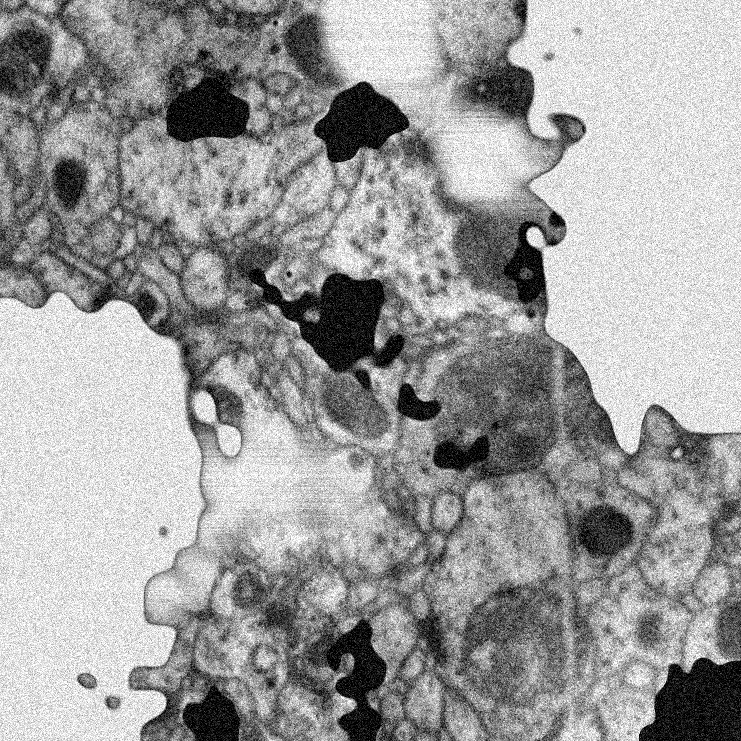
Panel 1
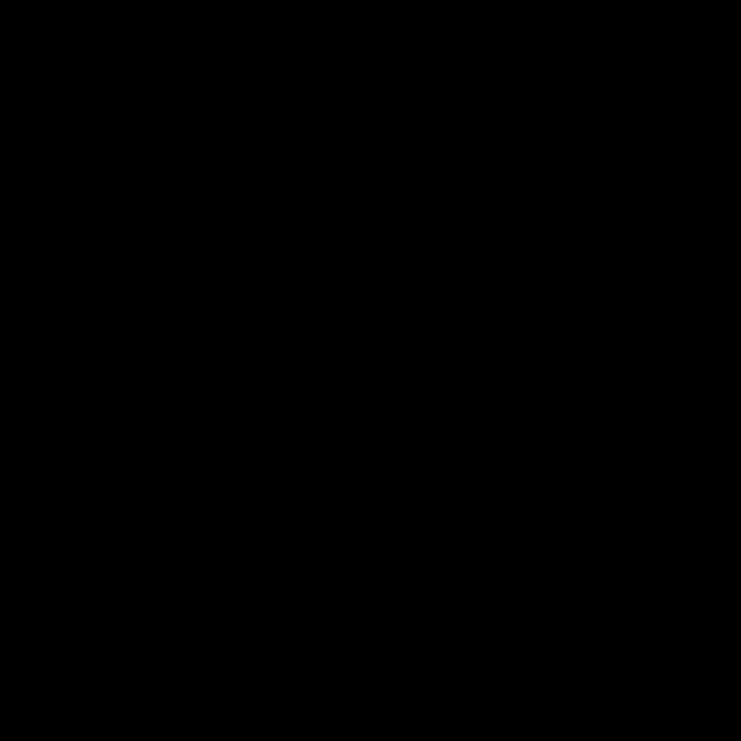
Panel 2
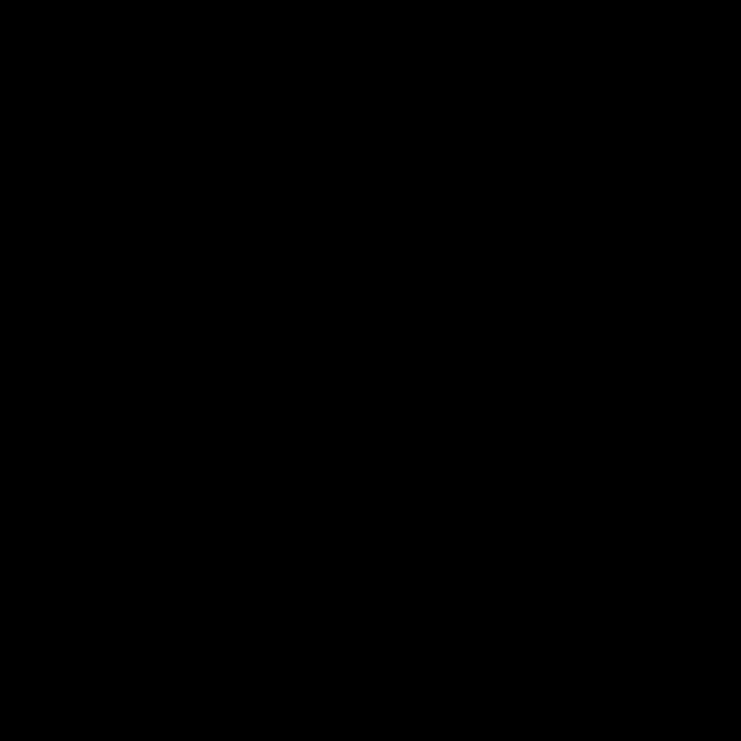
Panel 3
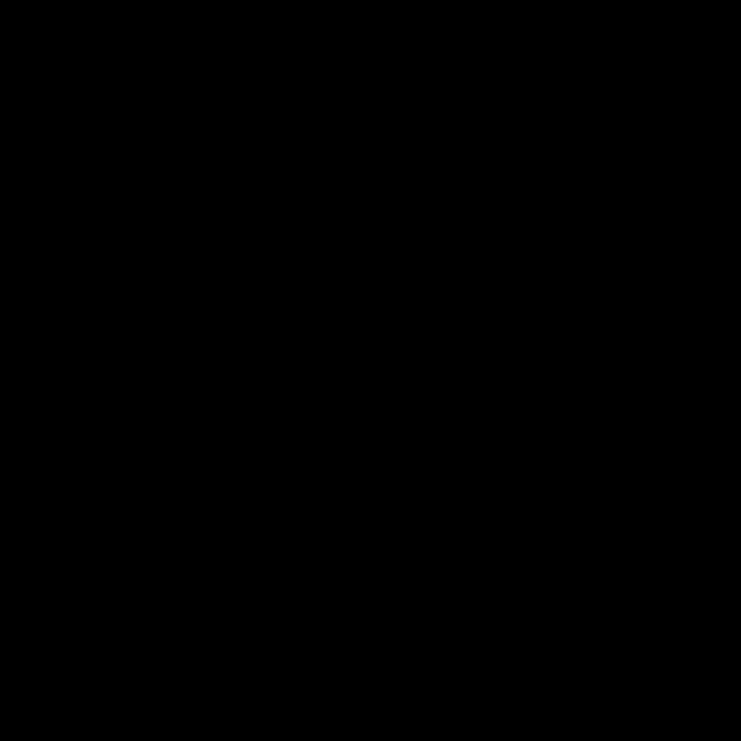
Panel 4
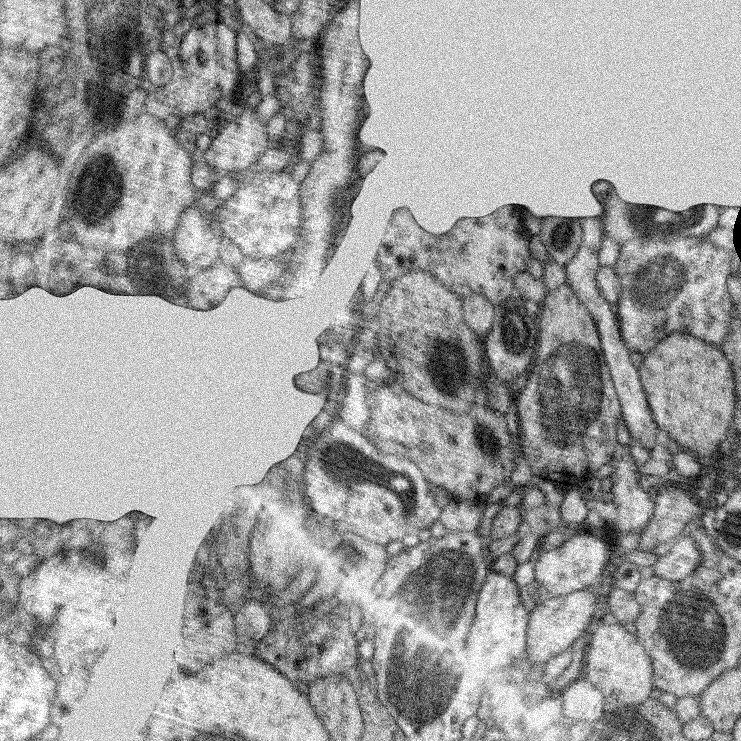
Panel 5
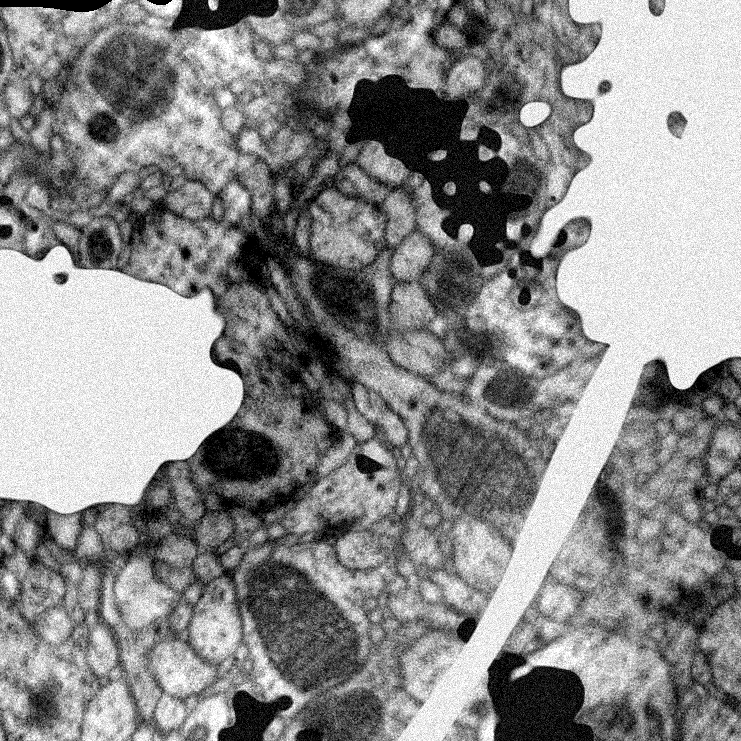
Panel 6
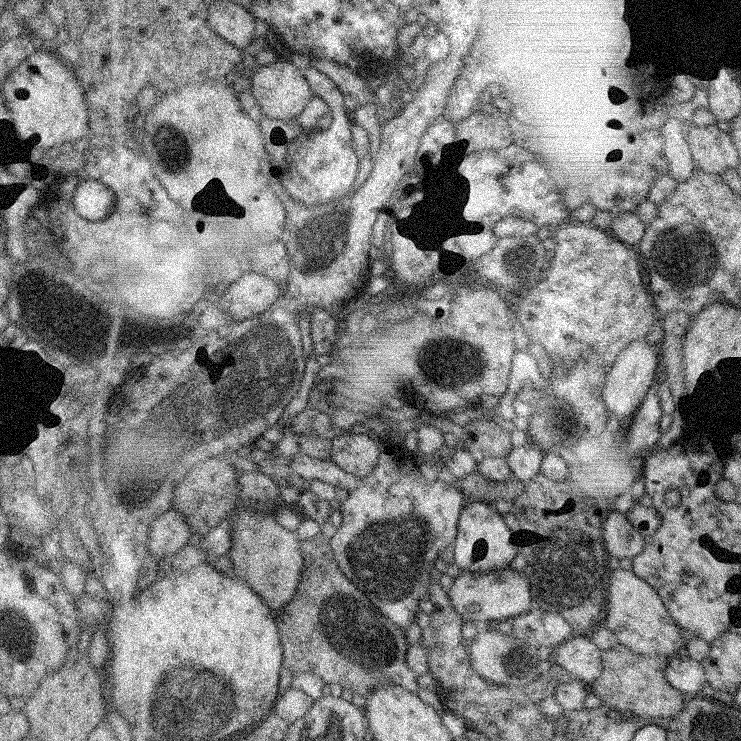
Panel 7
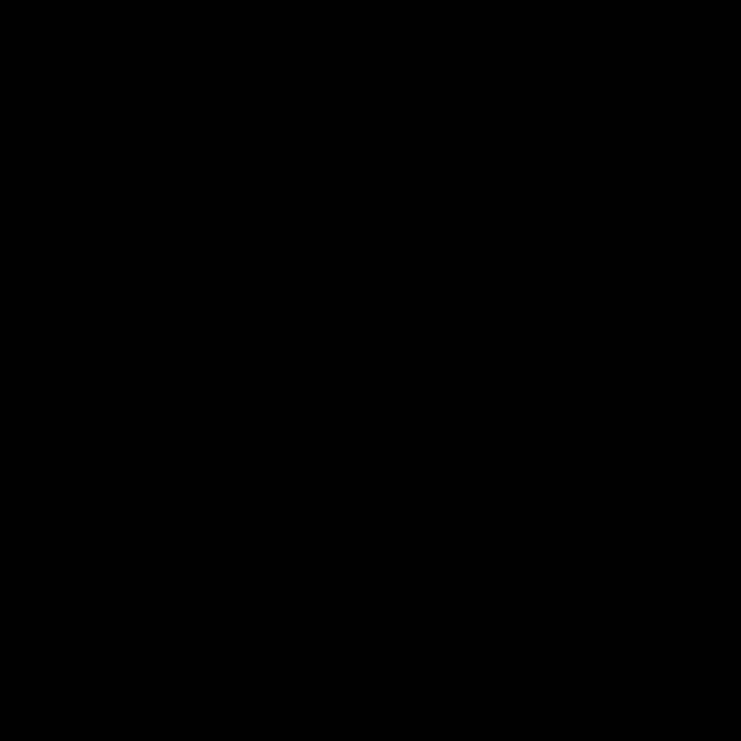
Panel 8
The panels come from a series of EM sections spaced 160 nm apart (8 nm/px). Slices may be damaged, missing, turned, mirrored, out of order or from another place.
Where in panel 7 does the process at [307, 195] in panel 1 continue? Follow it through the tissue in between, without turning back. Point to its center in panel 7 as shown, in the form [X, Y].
[320, 168]

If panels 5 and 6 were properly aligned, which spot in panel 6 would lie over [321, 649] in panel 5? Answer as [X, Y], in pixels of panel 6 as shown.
[435, 625]

